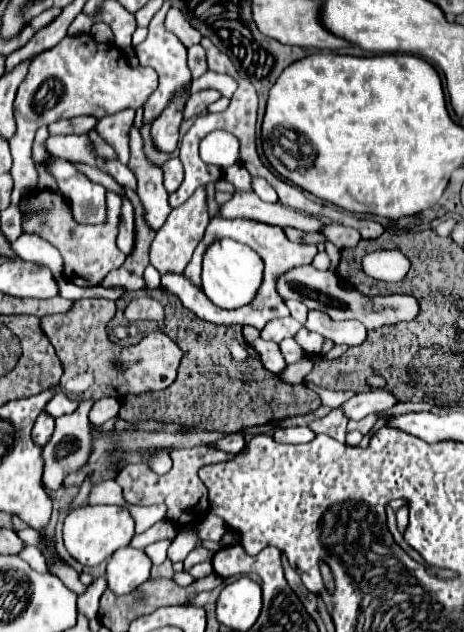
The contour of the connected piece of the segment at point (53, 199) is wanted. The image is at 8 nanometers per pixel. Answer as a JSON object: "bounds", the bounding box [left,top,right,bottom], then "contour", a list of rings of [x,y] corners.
{"bounds":[18,190,126,288],"contour":[[[36,190],[30,196],[24,196],[18,204],[22,218],[22,232],[38,234],[50,242],[64,258],[64,278],[80,288],[100,286],[106,274],[114,268],[120,268],[126,260],[116,246],[116,226],[120,224],[120,196],[116,192],[106,192],[106,220],[104,224],[78,224],[72,216],[70,204],[52,190]]]}

